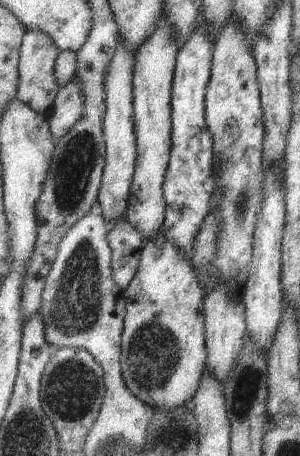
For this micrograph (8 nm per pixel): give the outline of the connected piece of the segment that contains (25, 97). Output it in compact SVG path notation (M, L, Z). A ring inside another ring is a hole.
M28 28L26 30L26 38L22 43L20 87L17 99L33 108L34 111L43 114L47 110L53 111L60 91L61 86L56 77L56 64L61 50L51 35L47 35L45 31L35 31L35 29Z

